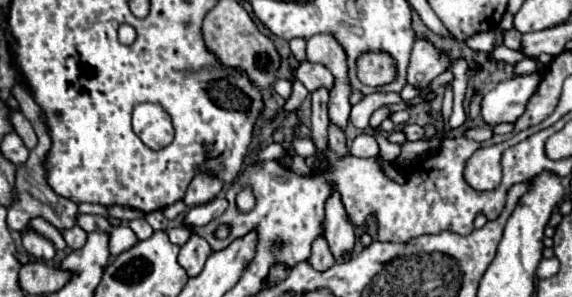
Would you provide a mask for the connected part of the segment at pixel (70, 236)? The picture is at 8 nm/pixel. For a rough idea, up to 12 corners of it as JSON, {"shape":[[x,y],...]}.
{"shape":[[78,226],[62,230],[68,248],[78,250],[86,244],[86,234]]}

